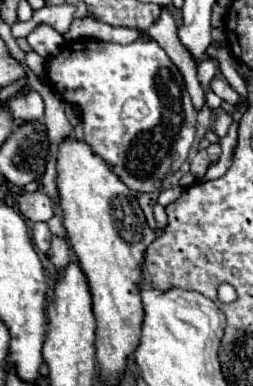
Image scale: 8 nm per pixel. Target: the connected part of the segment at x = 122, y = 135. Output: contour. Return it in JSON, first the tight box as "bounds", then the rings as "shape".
{"bounds":[47,34,197,194],"shape":[[[141,34],[131,44],[99,40],[67,42],[57,56],[49,58],[47,76],[51,76],[53,88],[79,110],[85,130],[83,140],[113,166],[115,174],[131,190],[139,194],[161,190],[161,182],[187,160],[197,132],[197,112],[191,104],[181,72],[147,34]]]}

